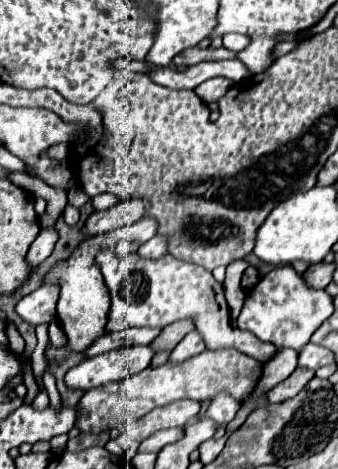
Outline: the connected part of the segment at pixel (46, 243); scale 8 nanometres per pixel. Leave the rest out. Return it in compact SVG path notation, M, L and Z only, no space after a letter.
M41 229L41 233L33 241L33 245L29 247L29 253L27 253L27 259L25 261L31 267L39 265L43 259L47 259L51 255L55 241L57 241L57 231L55 229Z

